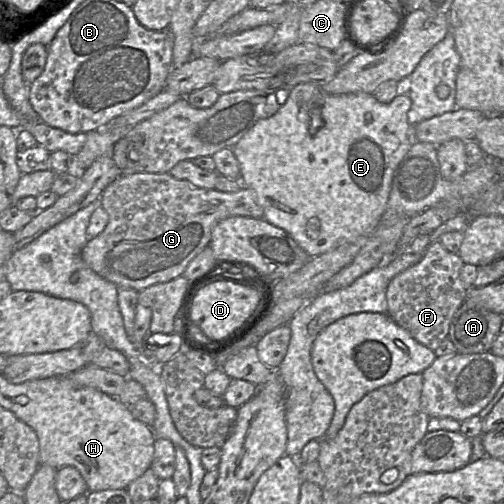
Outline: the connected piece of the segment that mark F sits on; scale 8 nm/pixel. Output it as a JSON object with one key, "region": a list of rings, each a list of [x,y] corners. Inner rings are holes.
{"region":[[[439,240],[432,241],[416,264],[396,275],[388,284],[387,314],[418,343],[432,351],[448,338],[451,320],[466,299],[469,289],[460,279],[463,265],[458,253],[447,251]]]}

